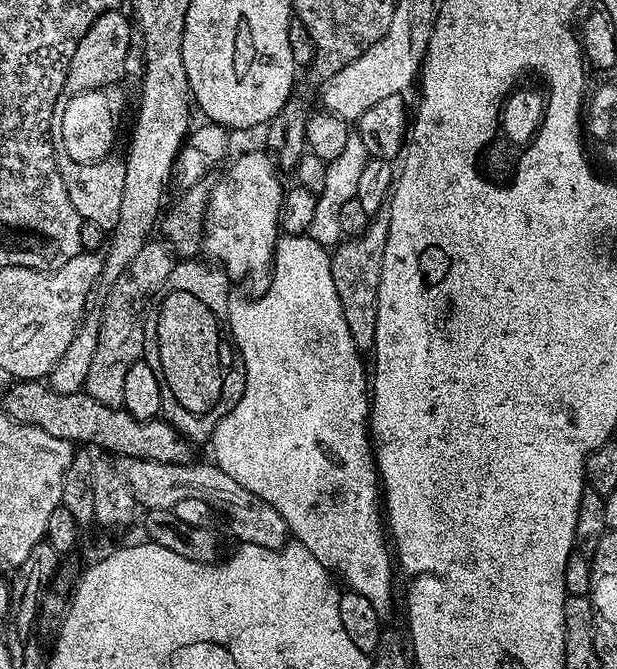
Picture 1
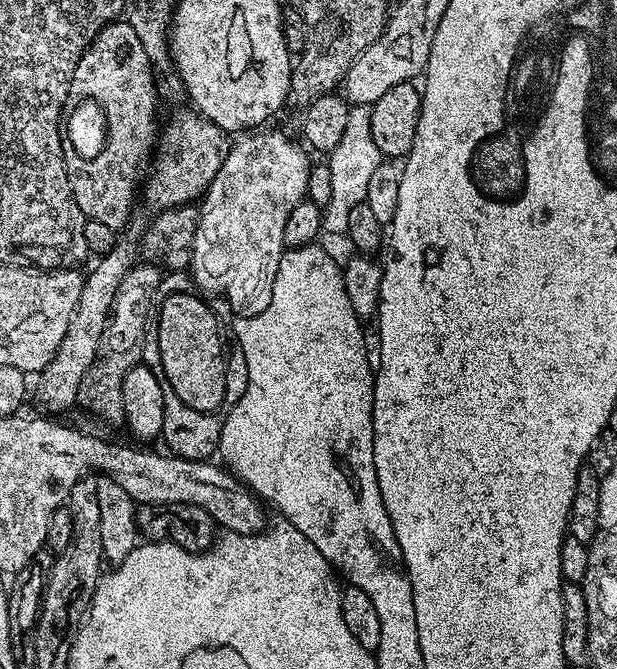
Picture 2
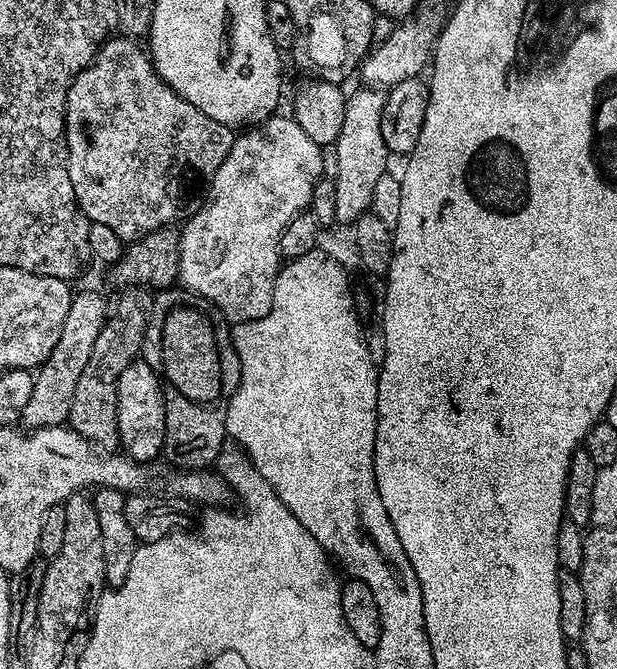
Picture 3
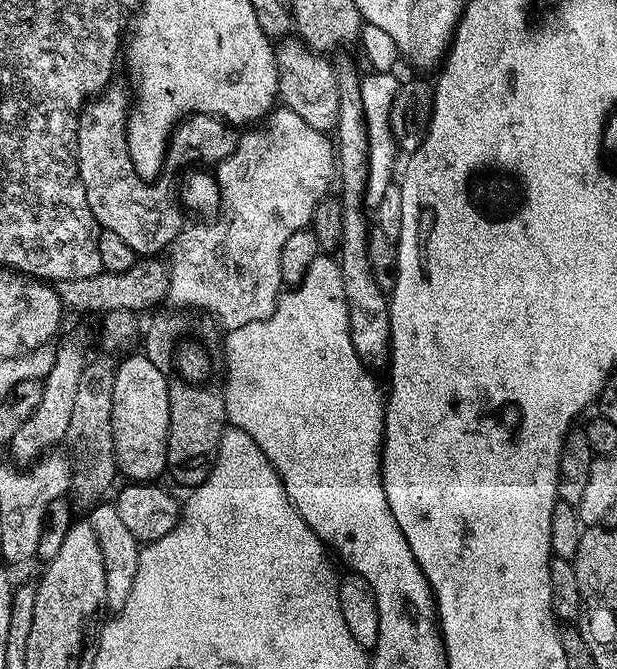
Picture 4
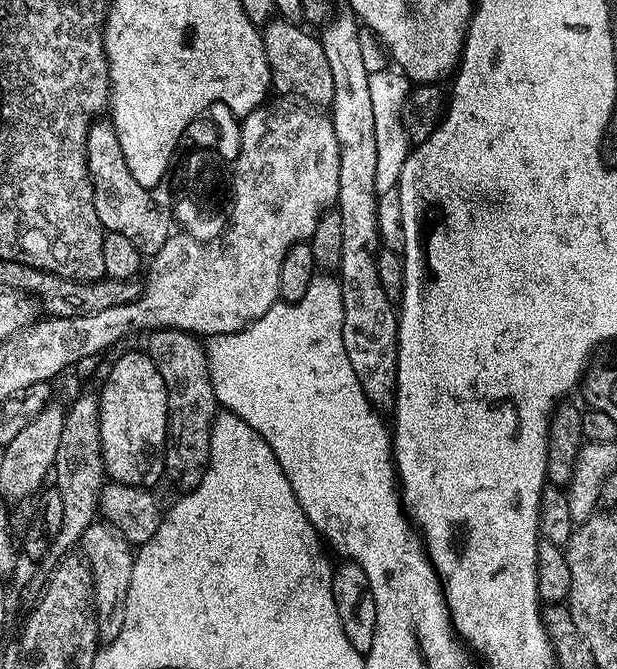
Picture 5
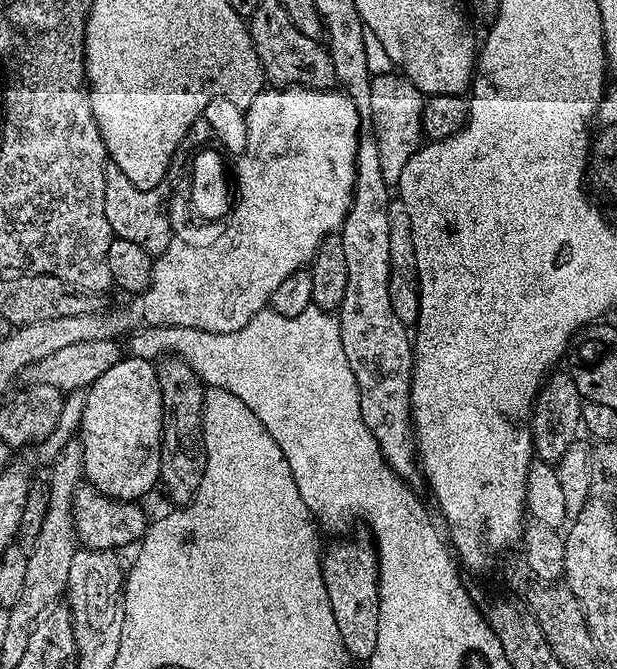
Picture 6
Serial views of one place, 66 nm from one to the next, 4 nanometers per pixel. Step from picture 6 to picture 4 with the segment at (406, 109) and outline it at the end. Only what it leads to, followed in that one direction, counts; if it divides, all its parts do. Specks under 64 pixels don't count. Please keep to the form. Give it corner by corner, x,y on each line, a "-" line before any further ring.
365,23
361,27
361,34
358,38
362,42
362,48
369,60
378,72
372,72
361,79
362,102
365,110
365,131
368,133
368,186
365,193
365,203
369,209
375,210
386,193
386,188
394,184
392,171
396,168
396,143
397,137
392,129
392,107
396,102
402,84
396,81
396,76
392,72
386,72
393,68
396,51
394,40
386,34
384,30
370,23

